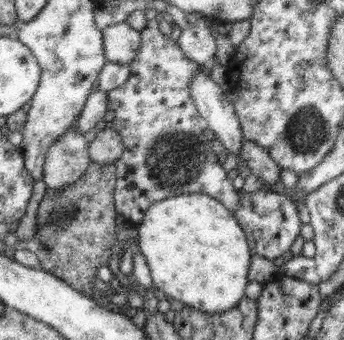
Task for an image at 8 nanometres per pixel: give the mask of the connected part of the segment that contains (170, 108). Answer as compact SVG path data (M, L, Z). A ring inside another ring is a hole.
M155 20L146 24L140 31L140 36L141 46L137 57L129 64L129 78L125 84L107 93L109 111L115 113L113 129L121 135L124 144L123 154L114 162L117 175L114 190L116 211L138 224L152 204L195 192L212 196L230 211L238 209L240 193L235 191L232 180L227 178L227 172L217 161L217 155L211 149L212 140L203 135L203 130L199 128L200 115L190 95L190 82L205 66L187 58L177 41L161 33ZM131 182L134 184L133 188L129 188Z

